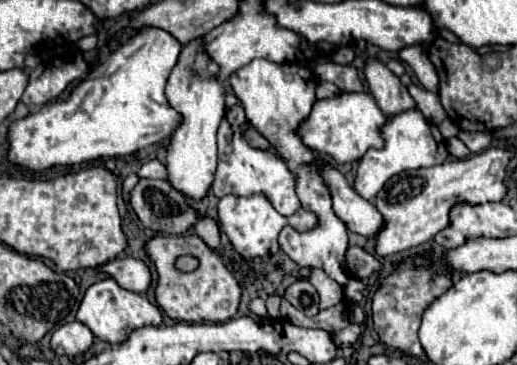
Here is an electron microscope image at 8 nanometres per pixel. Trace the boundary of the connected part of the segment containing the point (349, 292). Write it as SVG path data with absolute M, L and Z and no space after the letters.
M350 279L346 283L346 289L344 289L346 301L348 303L360 303L364 299L364 289L366 289L366 285L360 279Z

